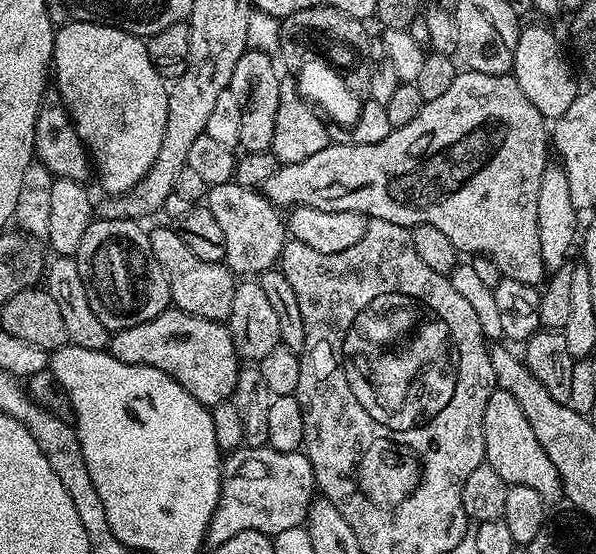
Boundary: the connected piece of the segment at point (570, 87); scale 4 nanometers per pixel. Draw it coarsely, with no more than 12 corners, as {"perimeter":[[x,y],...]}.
{"perimeter":[[519,31],[512,74],[546,120],[580,91],[552,31]]}

